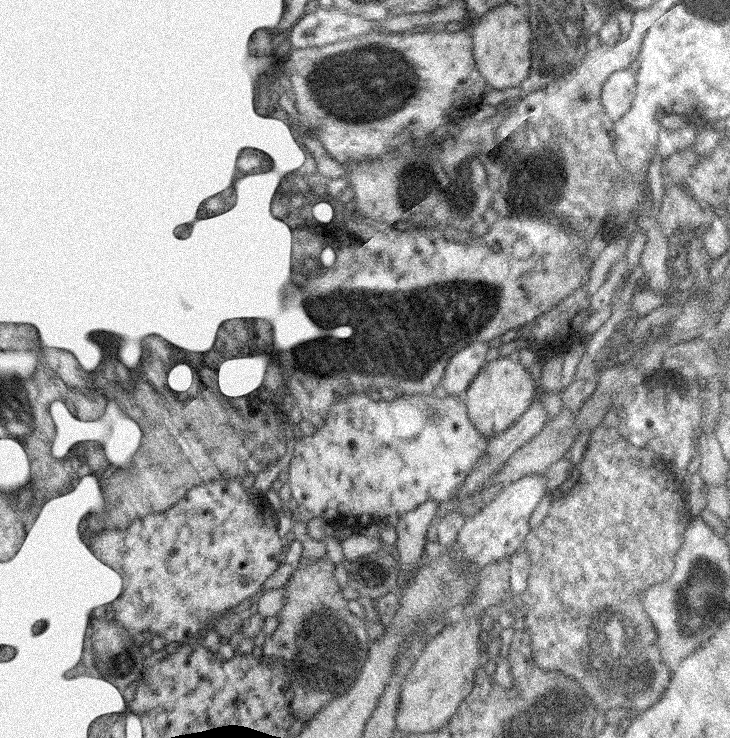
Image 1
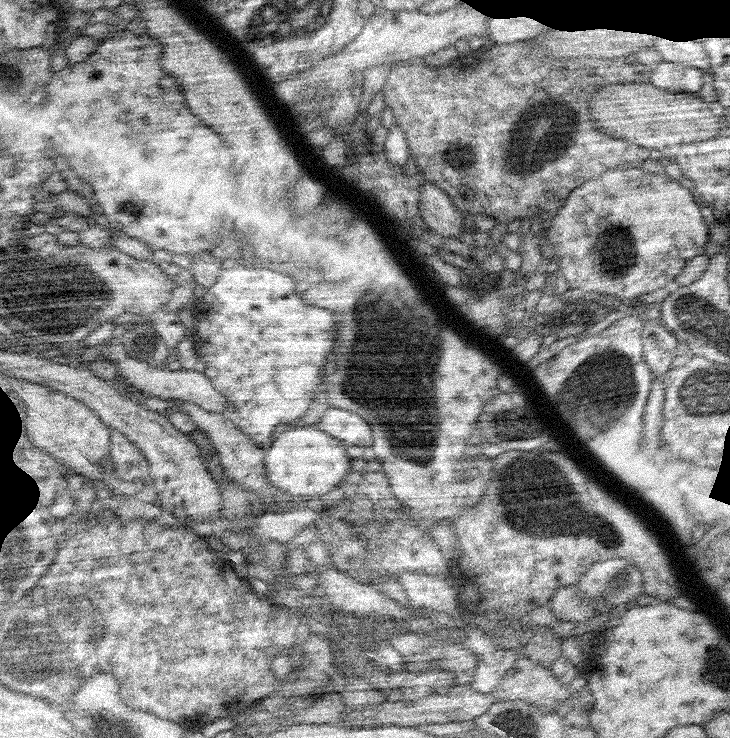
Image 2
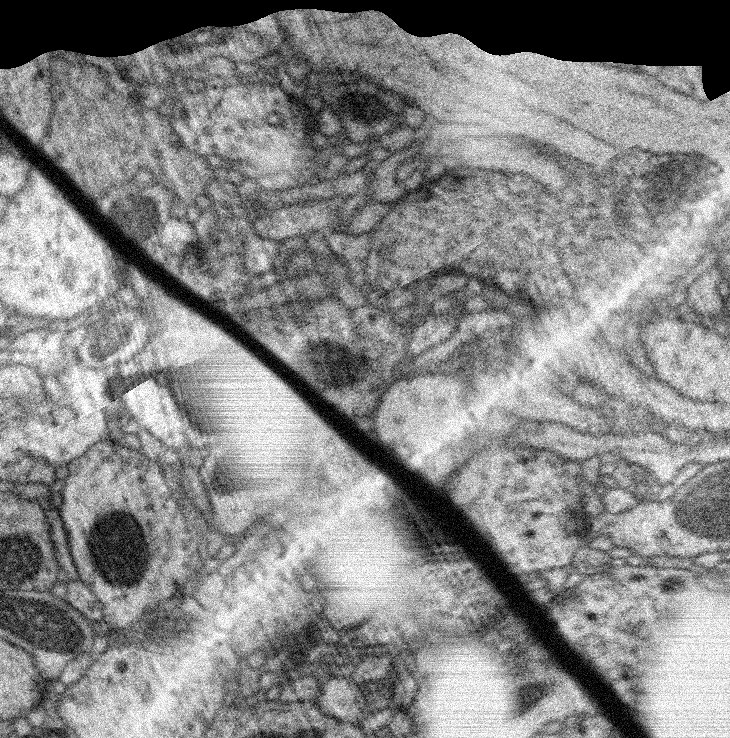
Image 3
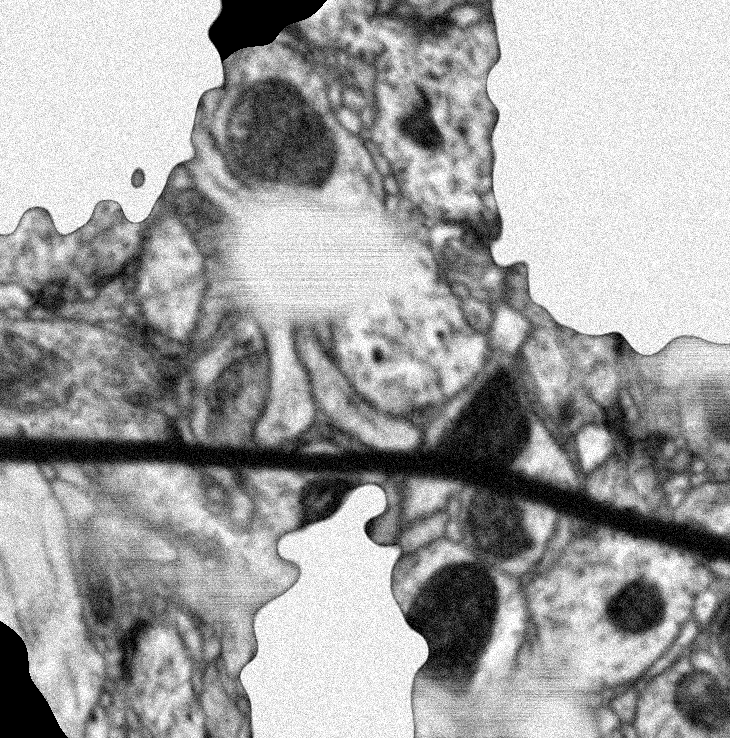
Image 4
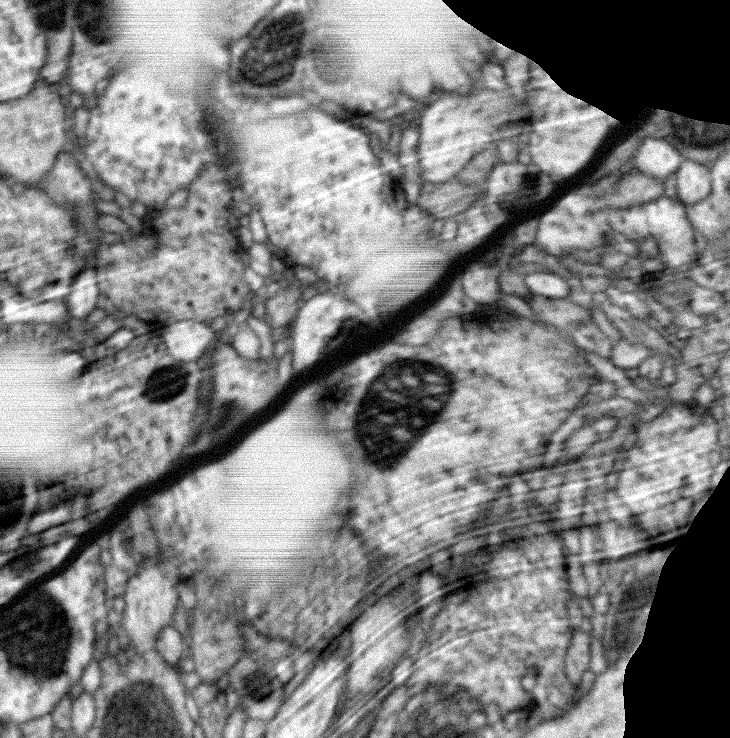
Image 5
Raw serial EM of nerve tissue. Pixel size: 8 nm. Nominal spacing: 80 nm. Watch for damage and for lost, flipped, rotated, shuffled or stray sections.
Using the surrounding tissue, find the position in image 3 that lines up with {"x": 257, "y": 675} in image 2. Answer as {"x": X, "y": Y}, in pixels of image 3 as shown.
{"x": 410, "y": 236}

